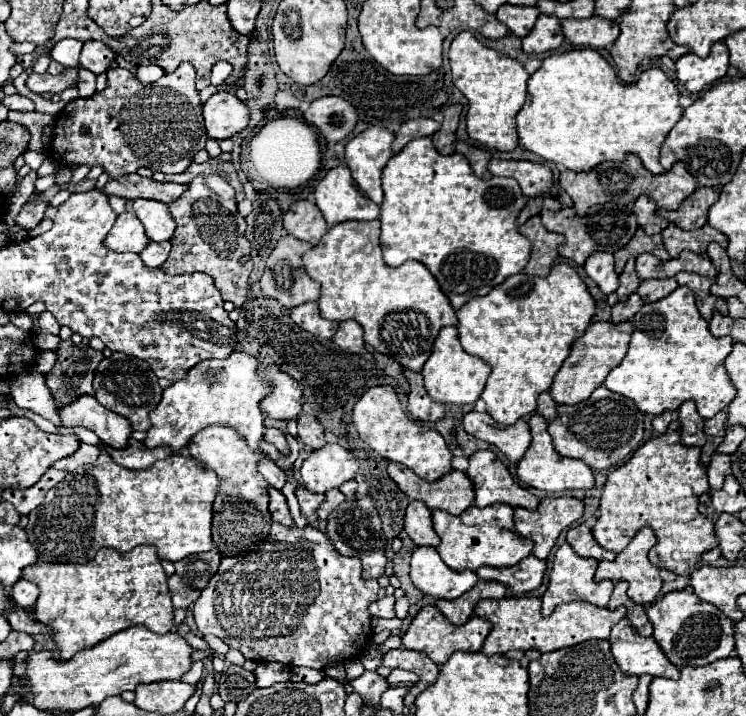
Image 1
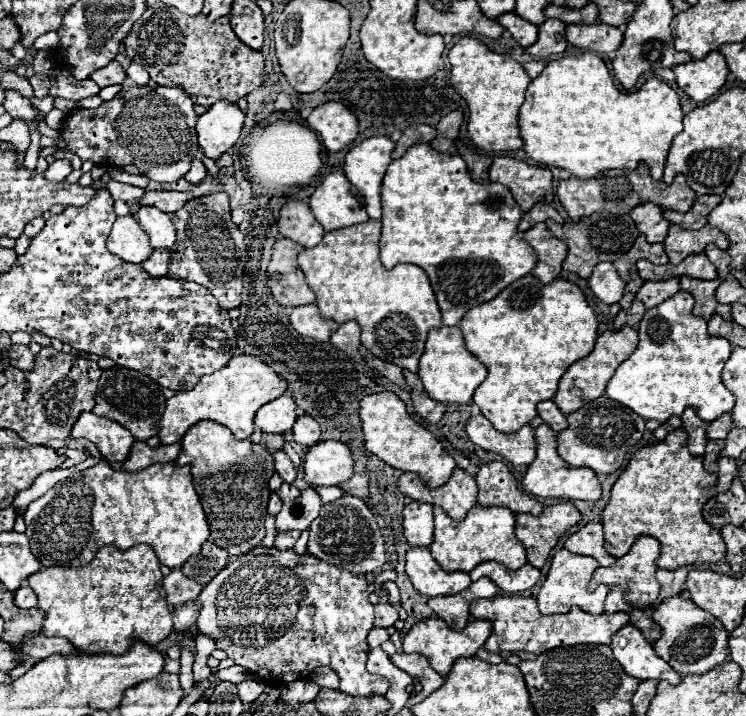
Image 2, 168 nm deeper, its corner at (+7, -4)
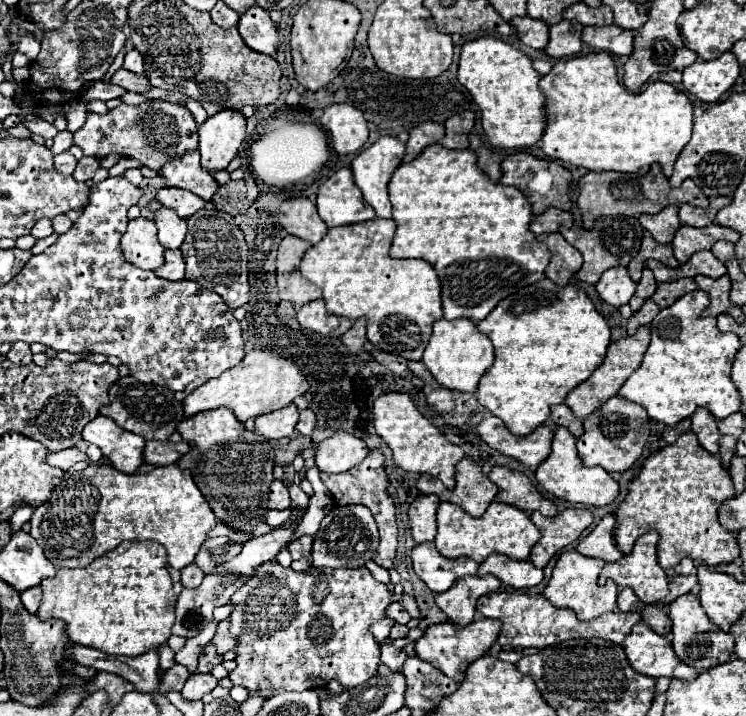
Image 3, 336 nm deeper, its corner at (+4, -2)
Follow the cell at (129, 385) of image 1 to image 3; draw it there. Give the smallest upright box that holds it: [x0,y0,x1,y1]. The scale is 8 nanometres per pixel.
[100,375,182,441]

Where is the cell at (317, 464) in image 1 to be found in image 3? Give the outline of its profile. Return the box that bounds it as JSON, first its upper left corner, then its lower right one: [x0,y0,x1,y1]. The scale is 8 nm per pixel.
[316,431,368,473]

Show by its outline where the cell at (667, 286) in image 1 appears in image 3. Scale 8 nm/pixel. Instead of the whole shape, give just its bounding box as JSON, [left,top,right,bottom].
[652,277,696,307]

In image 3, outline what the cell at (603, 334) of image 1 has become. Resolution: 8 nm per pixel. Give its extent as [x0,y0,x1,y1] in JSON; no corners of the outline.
[566,327,650,419]

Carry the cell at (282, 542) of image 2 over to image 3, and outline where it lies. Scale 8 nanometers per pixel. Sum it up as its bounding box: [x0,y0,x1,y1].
[288,535,312,559]

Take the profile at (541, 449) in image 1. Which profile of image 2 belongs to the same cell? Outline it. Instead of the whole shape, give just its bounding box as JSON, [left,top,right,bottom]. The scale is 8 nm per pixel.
[523,423,601,501]

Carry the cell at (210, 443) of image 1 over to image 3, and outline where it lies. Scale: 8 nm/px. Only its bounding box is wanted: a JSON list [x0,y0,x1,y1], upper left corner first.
[178,407,274,537]

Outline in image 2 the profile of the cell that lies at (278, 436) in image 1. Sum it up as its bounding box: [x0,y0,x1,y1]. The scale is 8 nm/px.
[275,451,297,483]

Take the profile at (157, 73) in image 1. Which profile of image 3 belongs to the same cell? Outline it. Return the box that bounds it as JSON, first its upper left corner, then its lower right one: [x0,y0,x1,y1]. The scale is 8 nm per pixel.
[122,49,146,75]

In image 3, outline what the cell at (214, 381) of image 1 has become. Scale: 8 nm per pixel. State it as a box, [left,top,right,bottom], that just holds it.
[184,351,308,423]

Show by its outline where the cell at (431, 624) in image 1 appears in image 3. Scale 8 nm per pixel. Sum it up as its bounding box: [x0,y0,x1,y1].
[414,619,500,683]

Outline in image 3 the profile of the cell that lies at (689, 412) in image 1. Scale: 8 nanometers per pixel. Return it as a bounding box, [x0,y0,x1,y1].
[692,407,718,453]

